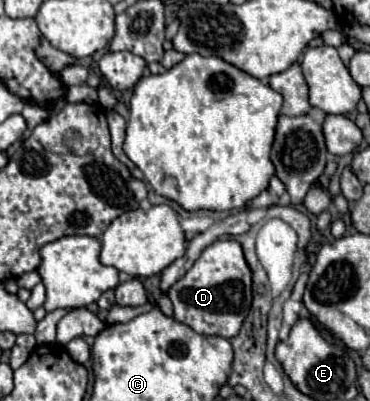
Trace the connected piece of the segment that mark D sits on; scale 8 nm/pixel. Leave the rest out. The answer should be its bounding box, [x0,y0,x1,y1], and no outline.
[167,239,253,339]

